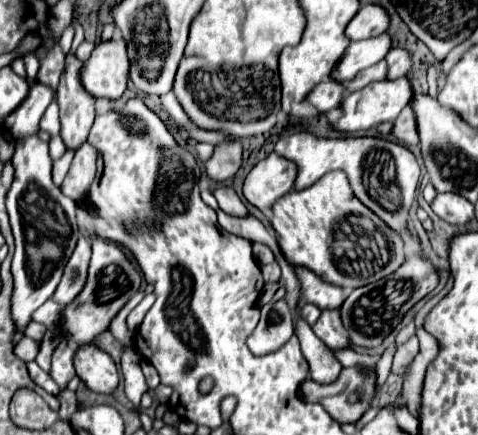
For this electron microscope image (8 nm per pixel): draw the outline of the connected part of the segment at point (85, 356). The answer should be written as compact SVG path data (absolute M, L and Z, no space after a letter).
M93 343L79 345L73 355L77 377L95 393L113 393L119 383L119 371L109 353Z

